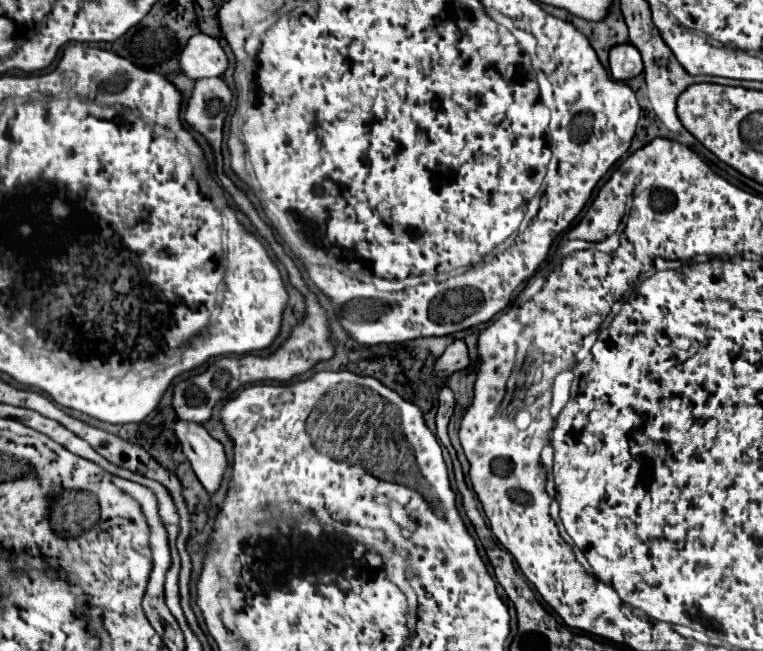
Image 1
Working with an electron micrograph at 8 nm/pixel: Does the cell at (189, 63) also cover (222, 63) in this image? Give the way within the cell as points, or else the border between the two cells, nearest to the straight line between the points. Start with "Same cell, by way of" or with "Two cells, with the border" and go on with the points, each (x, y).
Same cell, by way of (206, 66)

